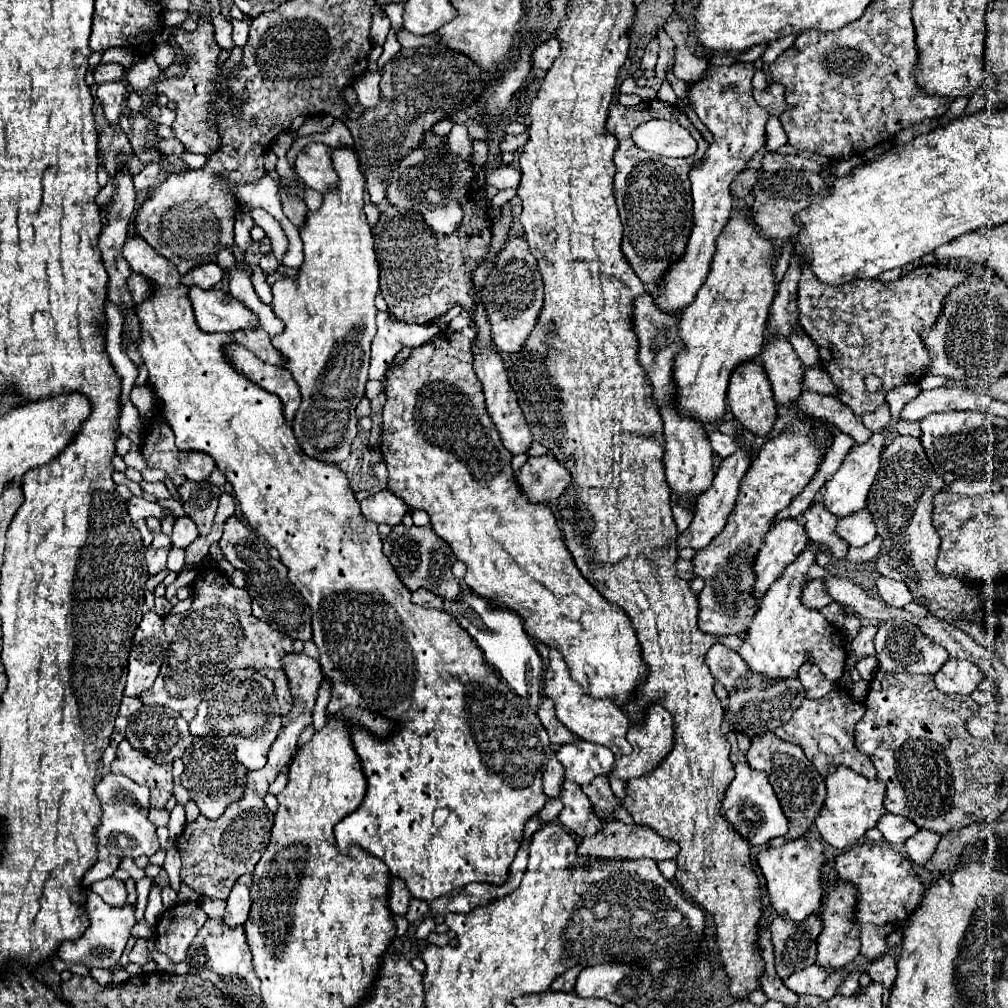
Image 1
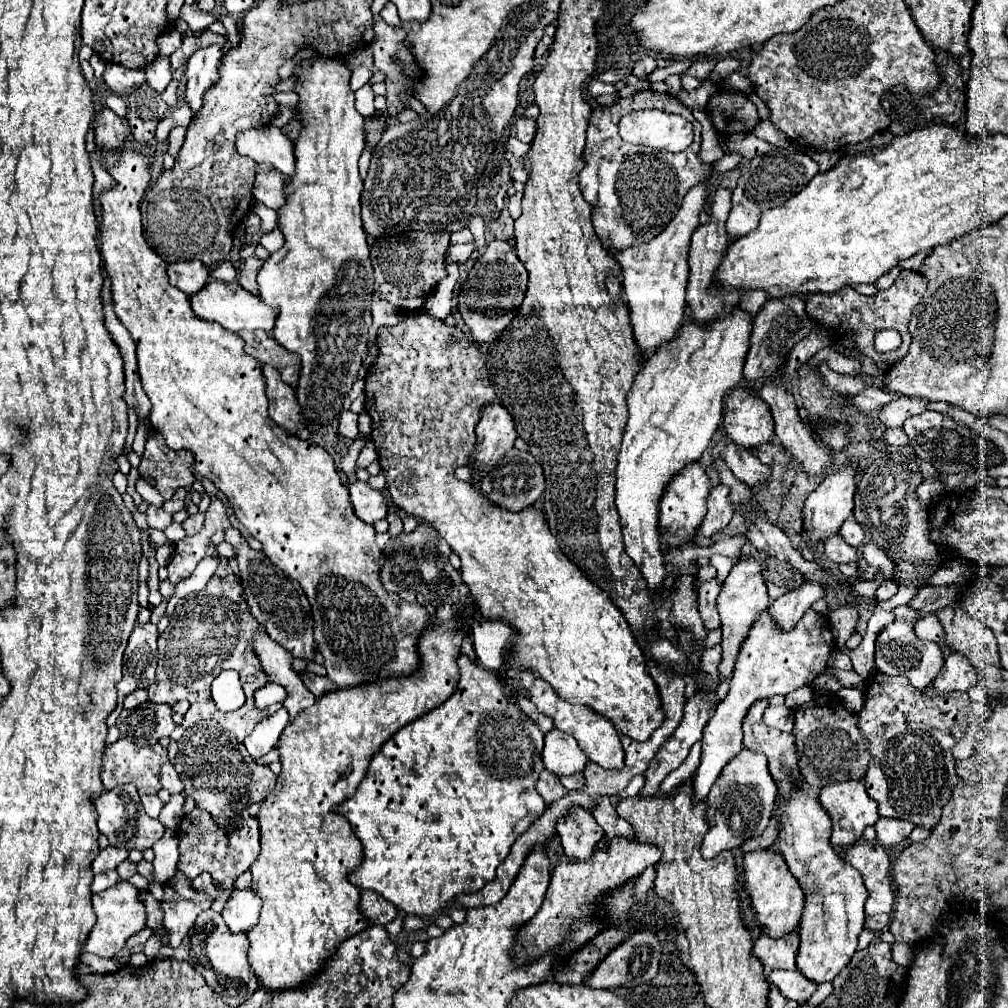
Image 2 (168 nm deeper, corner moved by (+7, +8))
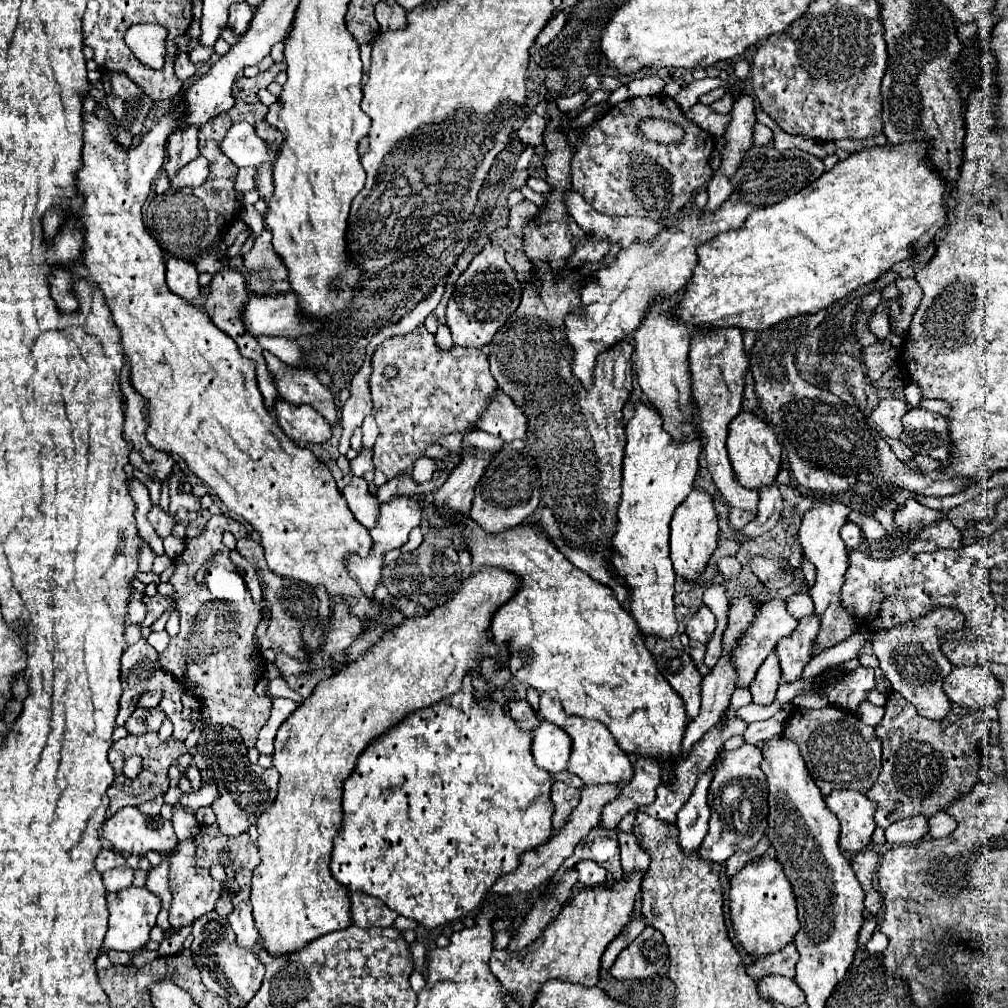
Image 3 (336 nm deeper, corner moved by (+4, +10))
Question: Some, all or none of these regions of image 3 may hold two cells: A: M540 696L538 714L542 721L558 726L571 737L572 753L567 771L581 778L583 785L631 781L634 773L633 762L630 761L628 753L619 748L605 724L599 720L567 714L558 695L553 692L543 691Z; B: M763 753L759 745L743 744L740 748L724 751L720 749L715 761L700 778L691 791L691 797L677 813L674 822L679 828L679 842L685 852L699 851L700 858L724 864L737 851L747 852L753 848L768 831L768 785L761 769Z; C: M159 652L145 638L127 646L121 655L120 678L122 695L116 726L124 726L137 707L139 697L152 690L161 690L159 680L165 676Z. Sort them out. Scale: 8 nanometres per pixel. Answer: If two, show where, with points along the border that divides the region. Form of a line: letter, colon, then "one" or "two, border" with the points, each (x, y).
A: one
B: two, border (723, 750), (708, 786), (707, 831), (698, 849)
C: one

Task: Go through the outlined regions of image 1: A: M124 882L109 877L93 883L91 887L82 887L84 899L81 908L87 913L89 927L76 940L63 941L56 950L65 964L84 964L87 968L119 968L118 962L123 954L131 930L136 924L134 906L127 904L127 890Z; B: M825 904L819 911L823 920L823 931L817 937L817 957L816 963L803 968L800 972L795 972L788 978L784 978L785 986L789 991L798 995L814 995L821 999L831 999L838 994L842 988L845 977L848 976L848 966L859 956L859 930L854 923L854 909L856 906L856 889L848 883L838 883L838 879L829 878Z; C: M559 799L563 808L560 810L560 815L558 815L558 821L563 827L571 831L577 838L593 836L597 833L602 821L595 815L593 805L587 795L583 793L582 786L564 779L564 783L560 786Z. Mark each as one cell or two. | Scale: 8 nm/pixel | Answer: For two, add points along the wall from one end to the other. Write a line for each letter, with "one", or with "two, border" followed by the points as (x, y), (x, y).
A: two, border (89, 887), (110, 905), (120, 906), (126, 903)
B: two, border (816, 963), (826, 968), (846, 969)
C: one

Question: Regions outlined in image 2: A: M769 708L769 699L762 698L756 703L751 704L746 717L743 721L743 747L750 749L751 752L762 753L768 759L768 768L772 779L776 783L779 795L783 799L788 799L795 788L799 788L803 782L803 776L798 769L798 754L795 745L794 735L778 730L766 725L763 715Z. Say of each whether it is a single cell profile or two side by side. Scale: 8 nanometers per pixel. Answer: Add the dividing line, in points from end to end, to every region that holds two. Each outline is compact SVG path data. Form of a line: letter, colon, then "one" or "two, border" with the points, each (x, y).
A: one

